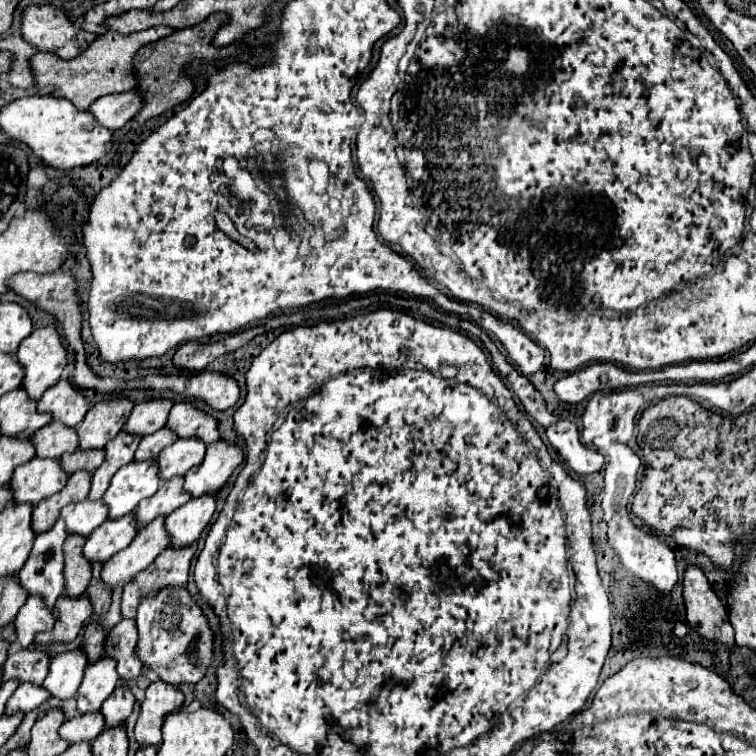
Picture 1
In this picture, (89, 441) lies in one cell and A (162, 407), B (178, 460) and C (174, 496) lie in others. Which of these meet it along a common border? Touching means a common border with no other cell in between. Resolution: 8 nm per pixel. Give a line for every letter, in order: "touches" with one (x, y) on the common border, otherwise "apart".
A: touches (129, 415)
B: apart
C: apart

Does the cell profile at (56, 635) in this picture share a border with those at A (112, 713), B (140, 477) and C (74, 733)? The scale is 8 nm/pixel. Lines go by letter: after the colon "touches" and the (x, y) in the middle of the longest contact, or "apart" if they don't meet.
A: apart
B: apart
C: apart

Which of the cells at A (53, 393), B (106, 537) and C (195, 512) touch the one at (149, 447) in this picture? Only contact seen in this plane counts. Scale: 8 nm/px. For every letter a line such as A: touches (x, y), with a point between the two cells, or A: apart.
A: apart
B: apart
C: apart

